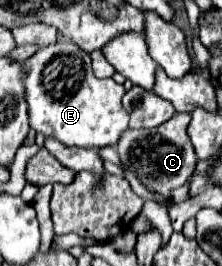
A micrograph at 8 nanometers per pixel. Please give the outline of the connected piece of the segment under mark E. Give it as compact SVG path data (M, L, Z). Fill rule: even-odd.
M56 42L40 48L22 64L22 72L32 130L52 136L66 146L100 148L114 146L128 128L128 112L120 104L126 92L124 86L116 84L112 78L96 78L90 54L76 44Z

